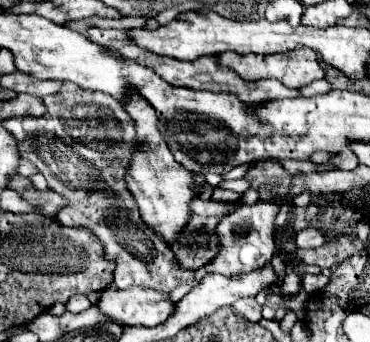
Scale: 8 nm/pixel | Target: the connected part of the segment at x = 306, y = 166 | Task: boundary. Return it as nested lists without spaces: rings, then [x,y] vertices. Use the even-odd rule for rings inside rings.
[[[272,159],[271,161],[278,161],[284,167],[284,169],[286,169],[291,175],[294,175],[296,172],[315,173],[318,171],[319,167],[319,165],[310,161],[296,161],[290,159]]]

